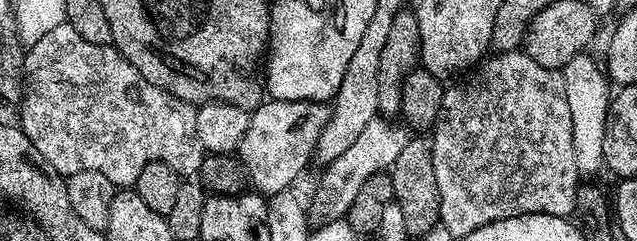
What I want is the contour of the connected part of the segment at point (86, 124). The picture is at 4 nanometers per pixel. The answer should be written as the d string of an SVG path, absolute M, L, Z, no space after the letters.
M64 24L46 33L45 36L42 36L36 42L30 43L23 59L23 72L25 85L21 99L21 107L23 106L21 125L25 134L29 136L33 148L43 157L44 163L56 175L70 176L86 170L89 172L101 172L101 176L106 176L116 188L131 188L134 187L135 182L141 175L142 169L150 162L155 161L163 162L180 176L198 175L205 157L205 151L201 140L197 136L196 107L190 102L173 96L167 90L162 90L157 84L149 84L149 80L145 80L145 76L141 76L141 72L137 72L137 68L133 68L133 64L129 64L129 60L125 60L125 56L119 53L114 45L85 40L81 36L77 36L77 28Z

